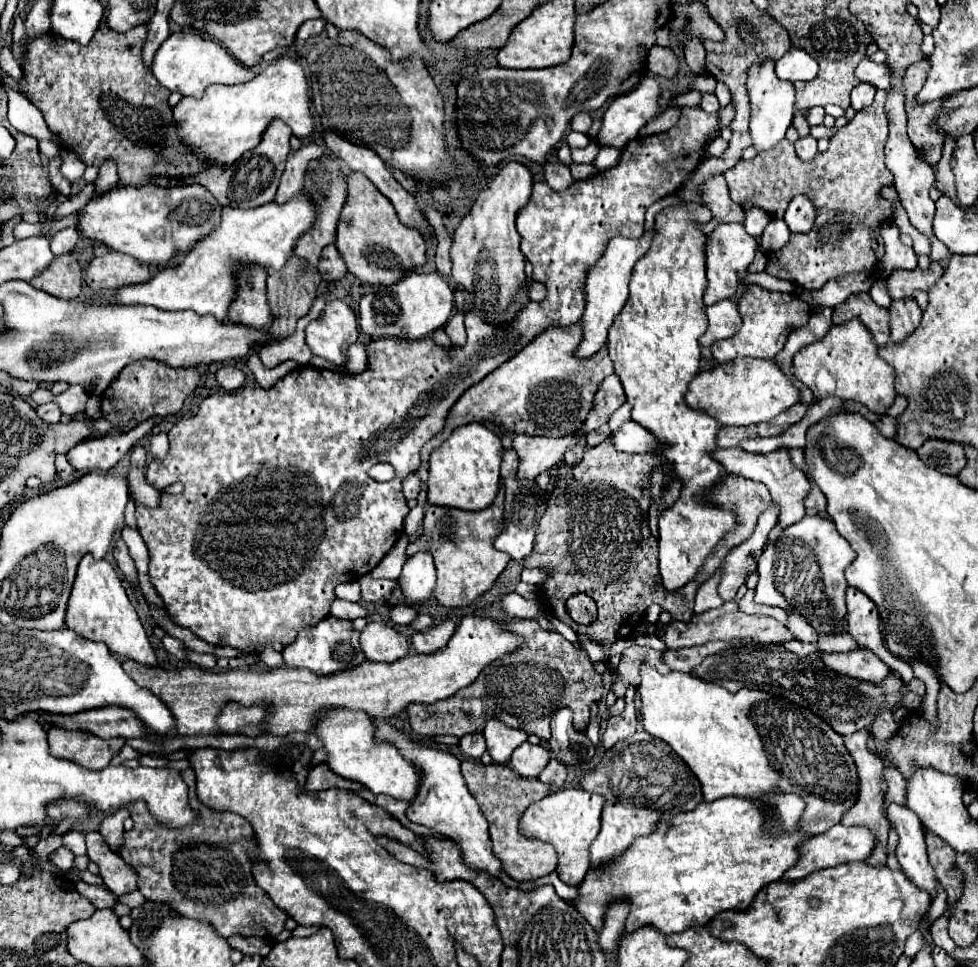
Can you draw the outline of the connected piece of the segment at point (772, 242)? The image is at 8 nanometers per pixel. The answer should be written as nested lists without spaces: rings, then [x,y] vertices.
[[[773,218],[773,220],[767,224],[765,232],[763,232],[763,244],[761,244],[761,250],[763,250],[763,252],[779,250],[779,248],[785,246],[785,242],[789,240],[789,236],[791,236],[791,230],[787,228],[785,220]]]

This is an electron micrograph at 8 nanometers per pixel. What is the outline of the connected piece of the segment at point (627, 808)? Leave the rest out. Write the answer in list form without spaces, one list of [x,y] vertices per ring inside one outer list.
[[[637,730],[633,736],[627,738],[627,746],[619,750],[619,744],[615,744],[615,750],[607,750],[595,770],[585,774],[581,778],[581,788],[589,792],[597,792],[605,798],[603,814],[601,814],[601,832],[595,838],[595,842],[589,846],[591,852],[591,866],[601,866],[605,862],[611,862],[611,858],[619,856],[637,836],[647,836],[655,830],[659,820],[671,820],[681,810],[693,810],[697,804],[703,802],[701,784],[695,778],[695,774],[689,770],[689,766],[683,762],[683,758],[663,740],[647,734],[645,730]]]

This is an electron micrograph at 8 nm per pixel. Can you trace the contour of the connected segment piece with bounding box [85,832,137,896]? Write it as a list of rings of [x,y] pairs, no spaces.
[[[89,832],[85,834],[87,838],[87,856],[99,866],[101,870],[101,878],[105,882],[105,886],[121,896],[127,892],[137,890],[137,872],[133,866],[125,864],[123,858],[119,858],[119,854],[115,854],[105,838],[99,832]]]

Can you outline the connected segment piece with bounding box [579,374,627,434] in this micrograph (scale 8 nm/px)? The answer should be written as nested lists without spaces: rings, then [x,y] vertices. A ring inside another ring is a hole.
[[[615,374],[607,376],[597,394],[595,394],[595,402],[593,402],[593,408],[591,408],[591,414],[587,416],[587,422],[583,424],[583,430],[579,430],[579,434],[587,434],[591,430],[597,430],[599,426],[607,424],[609,416],[625,402],[625,392],[621,388],[621,382]]]

